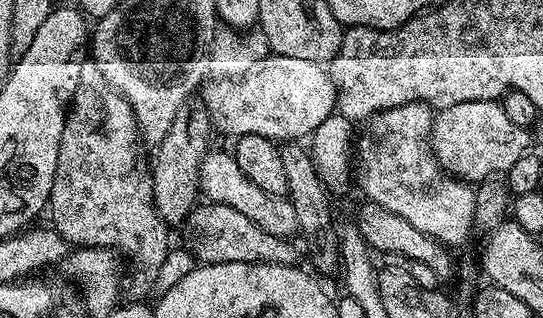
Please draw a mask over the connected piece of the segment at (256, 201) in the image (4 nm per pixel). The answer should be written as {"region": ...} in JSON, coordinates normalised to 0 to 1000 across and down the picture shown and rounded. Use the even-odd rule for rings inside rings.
{"region":[[[385,472],[372,506],[368,594],[381,635],[424,645],[424,657],[438,657],[438,670],[460,682],[460,695],[468,695],[475,720],[505,733],[505,745],[527,752],[547,736],[549,670],[541,670],[538,635],[521,616],[483,607],[483,594],[475,594],[475,582],[468,582],[468,569],[460,569],[460,557],[453,557],[446,531],[438,531],[433,484],[420,478],[418,487],[413,475]]]}

